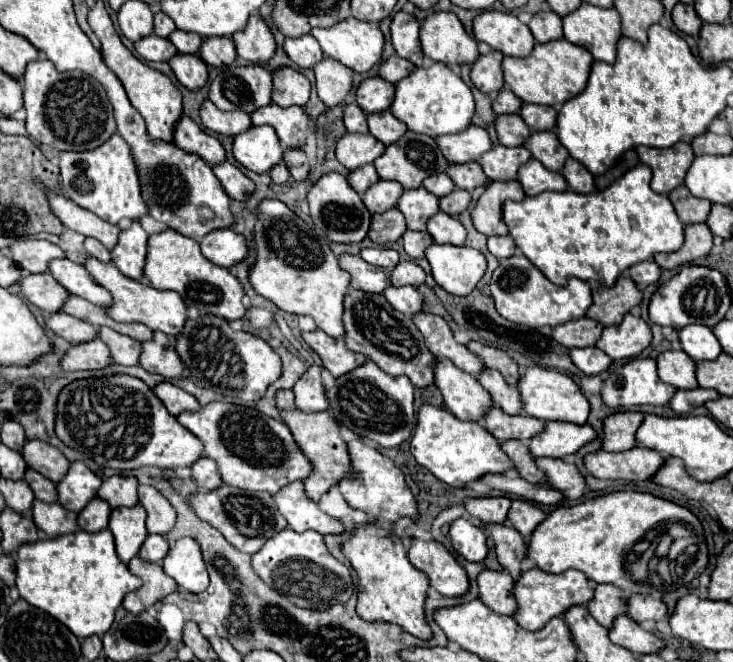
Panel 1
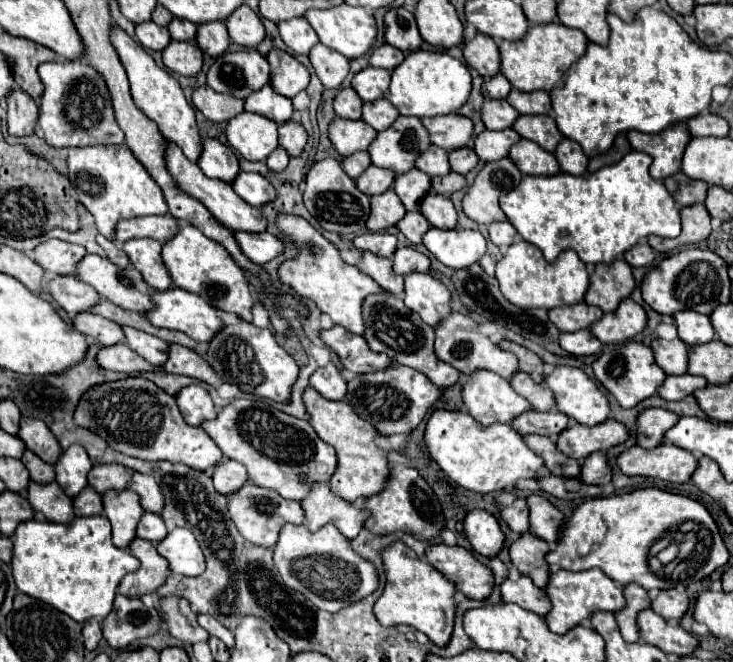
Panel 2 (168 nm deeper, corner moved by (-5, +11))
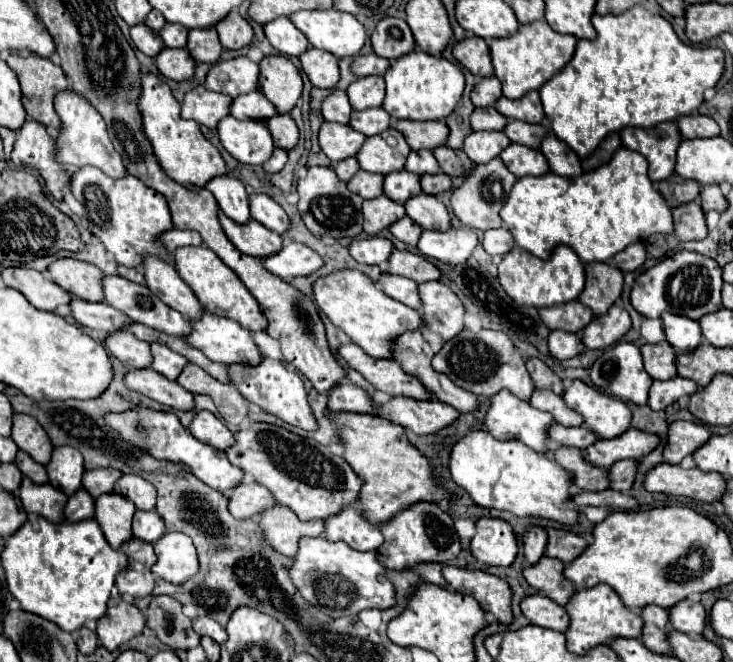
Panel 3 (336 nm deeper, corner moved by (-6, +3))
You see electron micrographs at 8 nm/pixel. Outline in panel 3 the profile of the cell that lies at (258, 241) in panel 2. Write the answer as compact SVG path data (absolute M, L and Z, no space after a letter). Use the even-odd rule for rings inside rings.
M290 243L284 245L280 253L262 259L262 263L268 271L290 283L296 277L308 277L316 273L324 265L324 259L302 243Z

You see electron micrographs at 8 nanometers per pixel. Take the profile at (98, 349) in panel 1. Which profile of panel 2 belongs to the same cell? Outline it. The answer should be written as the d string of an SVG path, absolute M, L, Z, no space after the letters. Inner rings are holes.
M125 343L101 347L97 351L97 363L103 369L121 371L121 373L137 373L137 371L153 371L155 369L143 357L139 357L135 351L131 351Z

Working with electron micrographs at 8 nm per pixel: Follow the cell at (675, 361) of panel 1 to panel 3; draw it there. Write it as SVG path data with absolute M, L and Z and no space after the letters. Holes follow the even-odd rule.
M668 341L660 343L646 343L640 347L644 369L652 379L666 381L670 377L676 377L676 353L668 345Z

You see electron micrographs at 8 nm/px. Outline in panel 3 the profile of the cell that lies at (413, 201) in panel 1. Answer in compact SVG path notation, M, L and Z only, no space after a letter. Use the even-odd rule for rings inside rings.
M400 171L400 173L388 173L384 177L384 195L392 201L406 203L410 197L418 195L420 189L420 177L416 173Z

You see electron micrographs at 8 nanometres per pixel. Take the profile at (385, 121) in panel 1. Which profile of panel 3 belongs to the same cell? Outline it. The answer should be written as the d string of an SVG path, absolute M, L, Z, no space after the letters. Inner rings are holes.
M382 107L352 111L350 127L364 133L366 137L372 137L372 135L378 135L380 131L386 131L390 127L390 115Z

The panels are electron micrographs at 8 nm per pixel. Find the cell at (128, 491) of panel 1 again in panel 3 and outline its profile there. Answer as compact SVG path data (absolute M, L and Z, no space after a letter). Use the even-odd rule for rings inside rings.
M100 467L94 471L86 471L82 477L82 487L96 499L102 493L112 493L116 481L120 479L120 471L110 469L110 467Z

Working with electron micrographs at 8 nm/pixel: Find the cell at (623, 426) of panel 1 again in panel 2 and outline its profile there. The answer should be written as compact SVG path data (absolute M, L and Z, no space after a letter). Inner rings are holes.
M645 409L637 415L635 425L637 425L637 445L639 447L657 447L663 443L663 433L675 425L679 415L665 411L665 409Z

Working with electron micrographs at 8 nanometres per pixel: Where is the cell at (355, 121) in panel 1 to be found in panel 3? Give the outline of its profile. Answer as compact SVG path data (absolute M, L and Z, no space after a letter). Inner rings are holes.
M334 89L324 101L322 101L322 117L326 121L338 121L338 123L348 123L350 121L350 101L346 97L346 91Z

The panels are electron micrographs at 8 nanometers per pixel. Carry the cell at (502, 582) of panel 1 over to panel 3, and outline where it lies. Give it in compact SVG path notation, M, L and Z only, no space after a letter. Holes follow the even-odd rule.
M530 595L522 601L522 613L538 627L564 633L568 629L568 613L556 601L550 601L544 595Z

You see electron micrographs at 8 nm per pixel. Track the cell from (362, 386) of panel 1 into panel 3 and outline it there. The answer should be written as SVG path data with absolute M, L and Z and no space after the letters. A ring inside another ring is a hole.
M392 397L384 405L374 403L374 407L376 407L378 417L384 417L384 419L396 423L396 425L406 427L406 429L412 429L416 435L438 433L440 429L450 427L460 417L460 413L456 409L452 409L450 405L444 405L442 401L436 401L436 399L434 401L414 401L414 399L408 399L408 397Z

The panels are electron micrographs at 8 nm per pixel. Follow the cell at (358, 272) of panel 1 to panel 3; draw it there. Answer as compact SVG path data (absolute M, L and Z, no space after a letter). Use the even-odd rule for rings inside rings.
M384 273L378 283L384 289L384 293L390 295L392 299L396 299L412 309L420 309L420 295L418 295L418 283L416 281Z

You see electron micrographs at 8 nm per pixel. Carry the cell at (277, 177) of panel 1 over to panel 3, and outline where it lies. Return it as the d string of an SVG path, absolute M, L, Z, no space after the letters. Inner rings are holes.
M274 149L272 157L270 157L262 167L264 167L268 173L278 173L278 171L282 171L282 167L286 165L286 161L288 161L286 151L284 151L284 149Z

